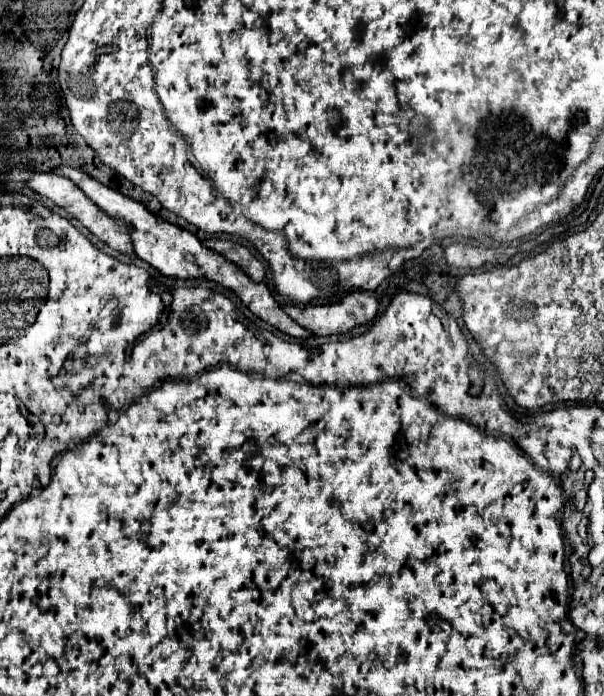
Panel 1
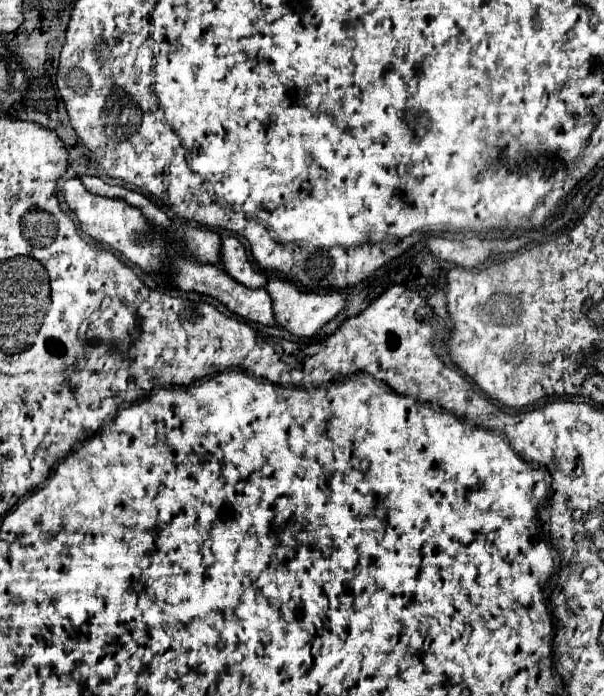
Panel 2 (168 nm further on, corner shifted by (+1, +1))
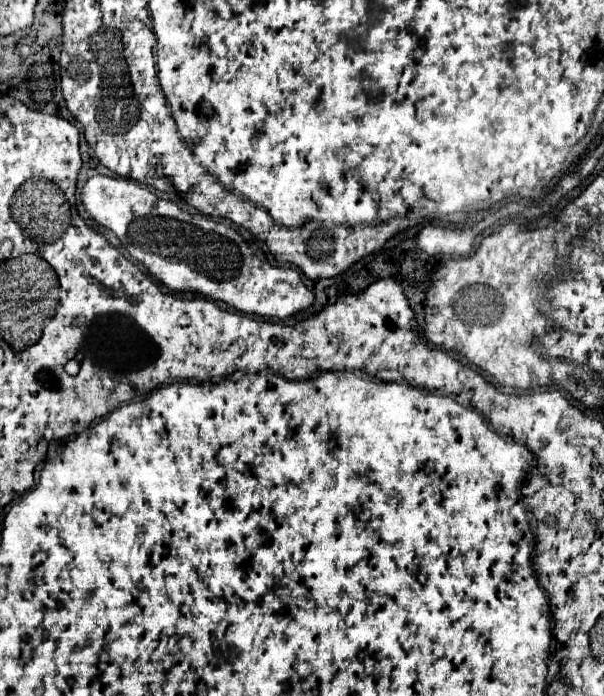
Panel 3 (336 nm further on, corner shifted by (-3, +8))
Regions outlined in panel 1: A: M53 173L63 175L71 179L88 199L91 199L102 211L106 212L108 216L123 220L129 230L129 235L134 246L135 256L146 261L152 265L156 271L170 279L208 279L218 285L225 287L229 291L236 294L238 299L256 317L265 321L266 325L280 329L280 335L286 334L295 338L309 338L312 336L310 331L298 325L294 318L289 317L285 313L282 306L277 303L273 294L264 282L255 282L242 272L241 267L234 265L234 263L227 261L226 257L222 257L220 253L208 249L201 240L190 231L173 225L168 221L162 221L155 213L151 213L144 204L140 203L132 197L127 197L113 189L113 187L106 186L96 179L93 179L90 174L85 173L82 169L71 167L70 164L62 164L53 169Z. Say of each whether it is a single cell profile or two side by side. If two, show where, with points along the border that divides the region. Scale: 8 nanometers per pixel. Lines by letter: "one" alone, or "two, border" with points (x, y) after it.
A: one

